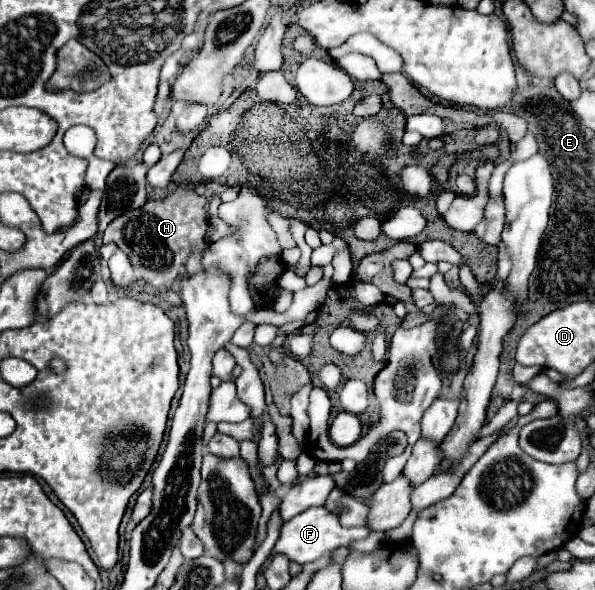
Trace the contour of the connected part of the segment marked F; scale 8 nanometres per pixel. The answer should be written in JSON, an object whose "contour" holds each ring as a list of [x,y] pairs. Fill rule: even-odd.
{"contour":[[[310,508],[298,516],[294,516],[292,520],[284,522],[282,528],[280,528],[280,538],[272,550],[270,556],[286,556],[288,560],[292,562],[298,562],[298,564],[308,564],[308,562],[314,562],[316,558],[320,558],[322,554],[334,550],[334,548],[340,548],[340,546],[348,546],[350,542],[354,540],[360,540],[360,538],[366,538],[370,536],[372,530],[370,528],[344,528],[338,518],[334,514],[330,514],[326,508]]]}

